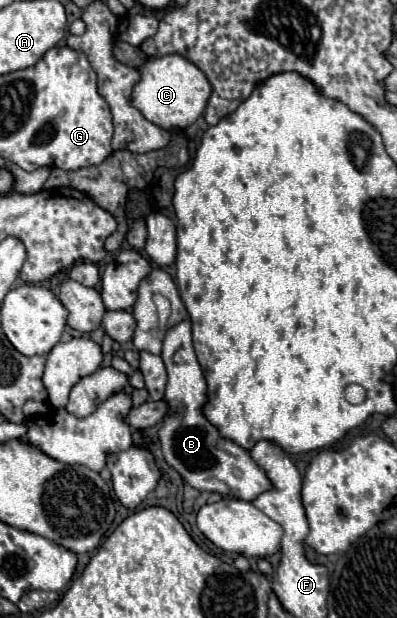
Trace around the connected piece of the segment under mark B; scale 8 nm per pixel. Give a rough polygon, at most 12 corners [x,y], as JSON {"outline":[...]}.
{"outline":[[191,322],[167,330],[165,462],[205,492],[253,502],[271,480],[205,416]]}

